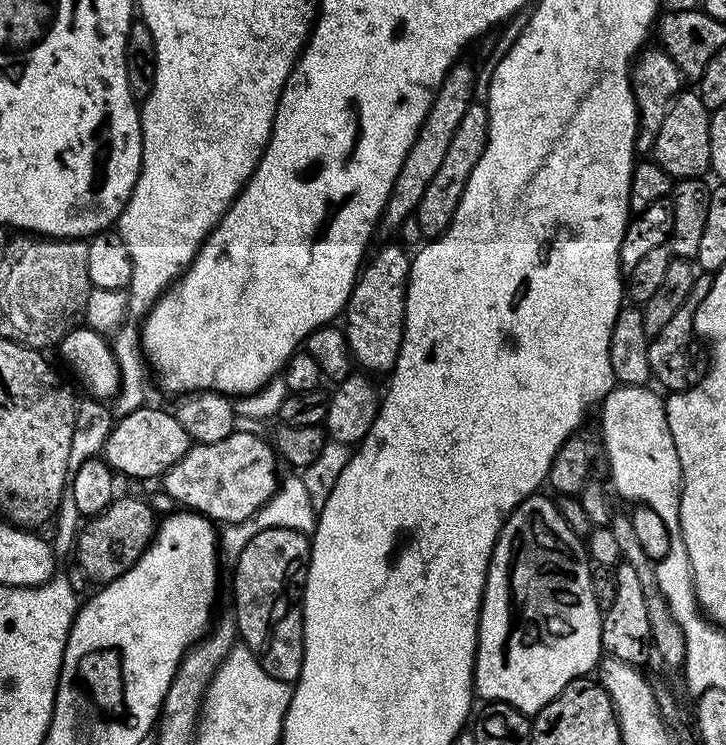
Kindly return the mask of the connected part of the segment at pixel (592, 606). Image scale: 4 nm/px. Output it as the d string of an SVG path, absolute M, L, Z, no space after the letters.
M544 494L528 496L508 515L508 521L504 524L504 529L500 532L498 542L492 551L492 561L488 567L488 577L484 587L484 601L480 607L480 637L476 643L474 692L479 699L481 696L481 701L491 702L497 700L498 702L506 702L520 712L535 714L541 712L566 685L577 680L579 676L588 676L591 673L591 668L593 671L599 665L602 659L602 649L600 646L602 611L594 594L592 569L593 565L590 563L585 541L577 537L574 530L566 524L565 518L559 513L555 499L547 500Z

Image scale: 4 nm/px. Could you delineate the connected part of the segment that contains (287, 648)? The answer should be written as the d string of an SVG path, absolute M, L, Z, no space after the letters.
M267 528L258 534L254 534L254 538L250 538L250 542L246 542L242 554L235 557L234 560L236 573L232 576L232 600L236 603L234 623L239 639L256 655L256 660L262 666L262 670L266 670L266 674L270 674L270 678L278 678L286 685L291 685L300 677L302 662L304 661L304 583L308 577L308 567L310 566L311 557L312 542L305 533L299 532L298 530L290 530L289 528Z

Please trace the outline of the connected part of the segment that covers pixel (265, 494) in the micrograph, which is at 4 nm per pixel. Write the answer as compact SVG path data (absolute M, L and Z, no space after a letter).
M234 431L220 442L195 443L178 462L174 463L161 477L165 492L189 511L198 512L213 522L222 524L237 524L250 519L260 507L276 492L278 475L278 453L271 443L263 440L263 435L254 432Z

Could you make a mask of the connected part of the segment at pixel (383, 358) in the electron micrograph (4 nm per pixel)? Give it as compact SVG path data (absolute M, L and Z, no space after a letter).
M399 243L388 244L377 252L372 264L370 260L363 265L356 284L352 287L346 315L343 317L345 320L342 329L347 336L351 359L361 369L372 374L391 373L402 346L408 275L412 269L409 253L403 251L405 249Z

